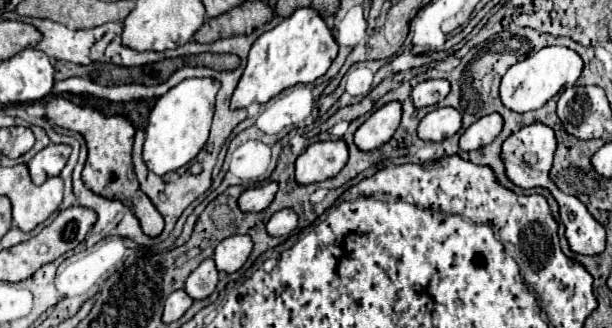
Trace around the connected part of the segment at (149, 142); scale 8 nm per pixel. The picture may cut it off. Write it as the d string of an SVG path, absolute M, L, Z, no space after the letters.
M188 78L156 100L144 140L144 162L154 174L168 174L196 158L208 140L218 90L220 82L214 78Z

